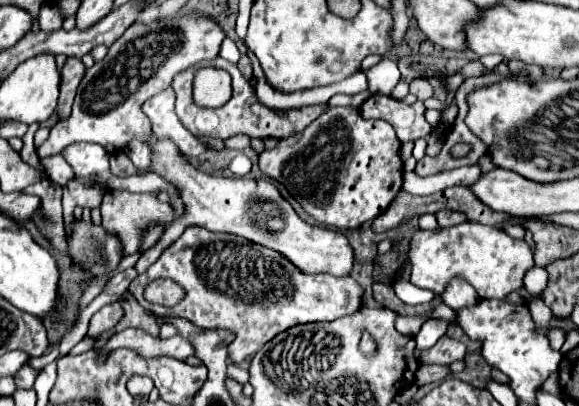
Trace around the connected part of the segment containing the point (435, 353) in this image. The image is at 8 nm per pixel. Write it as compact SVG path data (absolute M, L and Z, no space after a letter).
M446 335L432 349L414 351L416 361L420 361L422 365L450 365L454 361L462 361L464 355L466 355L466 345Z

